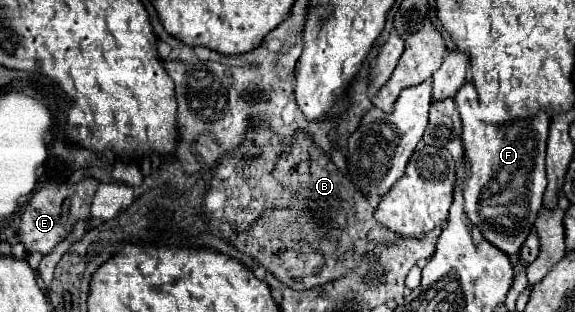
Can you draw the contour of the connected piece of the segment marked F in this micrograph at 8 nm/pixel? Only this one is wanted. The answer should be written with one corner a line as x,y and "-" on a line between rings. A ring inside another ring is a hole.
464,84
456,94
456,104
462,116
462,146
464,162
470,166
470,178
464,180
464,212
470,222
480,228
482,236
514,260
534,228
534,220
542,208
542,196
546,190
546,138
548,138
548,114
540,112
530,122
518,122
512,126
494,126
472,118
466,98
476,96
472,84

